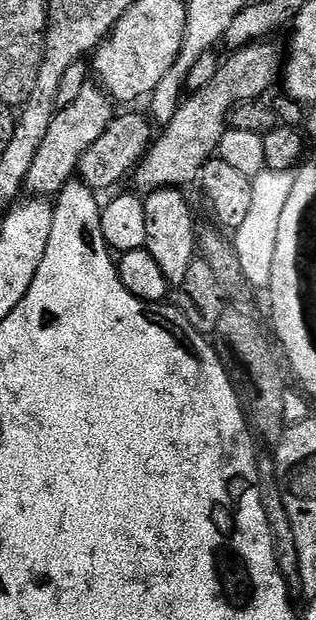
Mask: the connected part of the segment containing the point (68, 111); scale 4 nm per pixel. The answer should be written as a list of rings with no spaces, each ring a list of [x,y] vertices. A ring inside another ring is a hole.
[[[86,85],[78,99],[58,110],[51,121],[51,129],[47,129],[43,145],[39,145],[39,153],[35,153],[35,165],[31,165],[31,173],[25,182],[34,196],[56,196],[78,174],[83,153],[87,153],[87,149],[91,149],[91,145],[95,145],[95,141],[99,141],[99,137],[103,137],[105,130],[113,123],[113,107],[114,100],[100,86]]]

